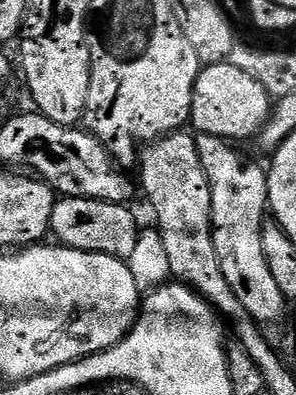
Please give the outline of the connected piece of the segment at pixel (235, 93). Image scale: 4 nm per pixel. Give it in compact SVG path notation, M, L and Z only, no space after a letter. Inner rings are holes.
M228 62L220 64L206 64L197 75L195 90L193 91L193 105L191 106L191 124L197 127L196 130L203 136L218 136L221 140L238 142L245 140L248 136L256 137L262 126L268 122L271 111L271 97L269 91L251 74L239 70L239 66Z

